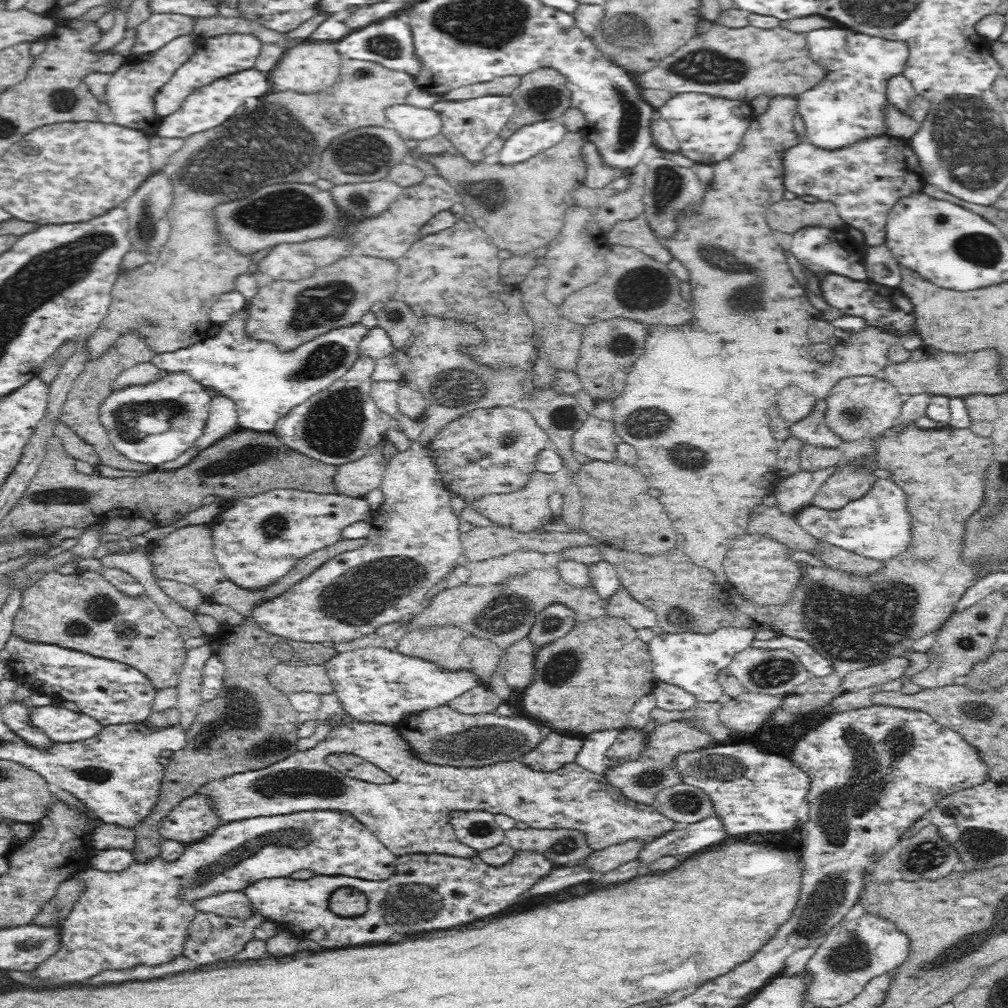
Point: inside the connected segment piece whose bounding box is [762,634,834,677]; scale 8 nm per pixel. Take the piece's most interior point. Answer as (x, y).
(818, 666)

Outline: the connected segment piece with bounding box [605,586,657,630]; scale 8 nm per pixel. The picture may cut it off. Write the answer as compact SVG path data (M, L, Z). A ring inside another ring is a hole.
M621 586L607 604L605 614L624 619L632 628L637 630L657 626L657 616L654 616L653 609L634 600L634 597L630 596L629 592L626 592L626 589Z

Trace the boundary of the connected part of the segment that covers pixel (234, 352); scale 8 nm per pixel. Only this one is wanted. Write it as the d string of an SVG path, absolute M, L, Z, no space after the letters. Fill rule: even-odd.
M246 300L246 304L243 305L242 309L233 314L230 320L221 323L216 339L209 337L202 344L194 344L189 348L182 348L175 352L157 353L156 356L151 358L151 363L160 370L188 373L203 387L214 390L216 394L227 396L230 400L233 400L238 412L241 414L240 429L273 433L278 420L284 418L295 406L306 402L312 396L332 386L360 358L358 346L360 346L362 338L366 336L369 329L362 323L335 328L324 335L307 341L305 344L299 345L296 349L283 352L278 349L276 344L255 340L246 332L246 322L250 318L250 306L250 301Z

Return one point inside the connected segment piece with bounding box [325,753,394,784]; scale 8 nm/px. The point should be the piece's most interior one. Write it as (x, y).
(353, 766)

